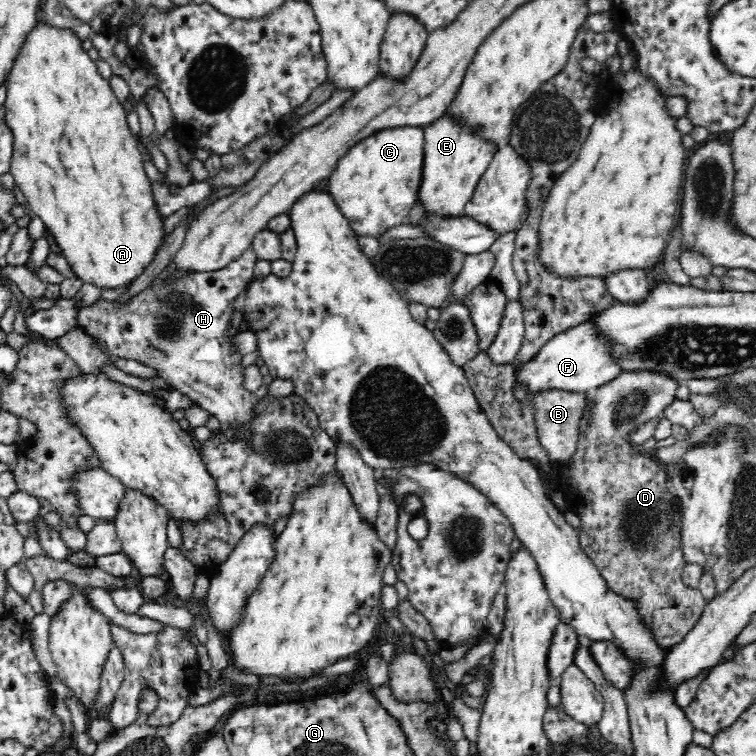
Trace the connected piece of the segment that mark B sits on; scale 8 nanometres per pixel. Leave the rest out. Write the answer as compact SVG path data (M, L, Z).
M550 391L534 396L533 402L540 443L550 453L550 459L568 460L575 451L579 428L584 423L584 412L588 410L589 393Z

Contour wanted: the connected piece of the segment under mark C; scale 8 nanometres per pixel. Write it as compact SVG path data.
M400 125L386 127L356 141L342 158L338 159L334 172L329 177L331 198L348 219L357 235L378 238L390 228L406 222L410 209L419 200L422 174L424 174L424 126Z

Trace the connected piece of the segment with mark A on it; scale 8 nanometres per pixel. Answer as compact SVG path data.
M42 16L40 17L40 20L37 21L34 28L31 28L24 39L20 53L15 58L15 63L8 75L3 122L13 136L9 173L25 196L31 214L38 215L44 220L48 232L50 232L57 248L62 250L62 255L67 259L76 277L81 279L83 283L108 290L130 285L143 273L144 268L154 260L158 248L164 241L164 221L159 217L156 210L152 184L143 167L143 156L137 149L136 137L132 135L126 122L128 112L112 90L109 79L104 78L98 72L96 62L84 50L82 41L72 27L50 25L43 20Z

